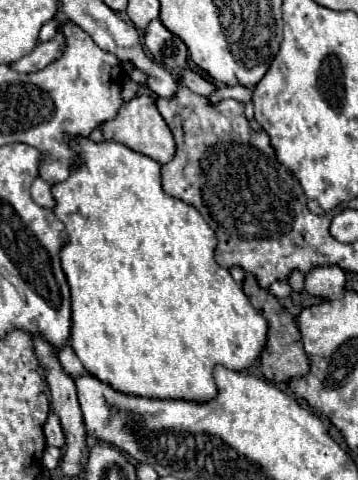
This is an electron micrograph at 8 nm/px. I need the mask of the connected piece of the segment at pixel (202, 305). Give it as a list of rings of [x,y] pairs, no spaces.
[[[83,135],[71,137],[69,147],[77,153],[81,163],[77,163],[71,169],[71,173],[65,181],[55,183],[51,187],[51,193],[55,199],[53,213],[65,225],[65,233],[67,233],[67,243],[61,247],[59,257],[61,257],[61,265],[63,265],[67,283],[71,287],[71,339],[69,339],[69,343],[71,343],[75,355],[79,357],[79,361],[85,365],[85,369],[91,375],[97,375],[97,379],[109,383],[111,387],[117,387],[117,391],[125,391],[129,395],[145,395],[145,397],[155,397],[155,399],[197,399],[197,401],[213,399],[213,395],[217,393],[217,387],[213,381],[213,367],[223,365],[233,371],[241,371],[241,369],[249,367],[257,359],[261,347],[265,345],[267,321],[255,311],[249,297],[243,293],[241,285],[233,281],[231,273],[217,265],[217,261],[213,257],[217,237],[215,237],[213,229],[205,223],[201,213],[193,205],[189,205],[181,199],[175,199],[163,191],[161,165],[157,161],[125,147],[123,143],[117,143],[117,141],[95,143]]]

